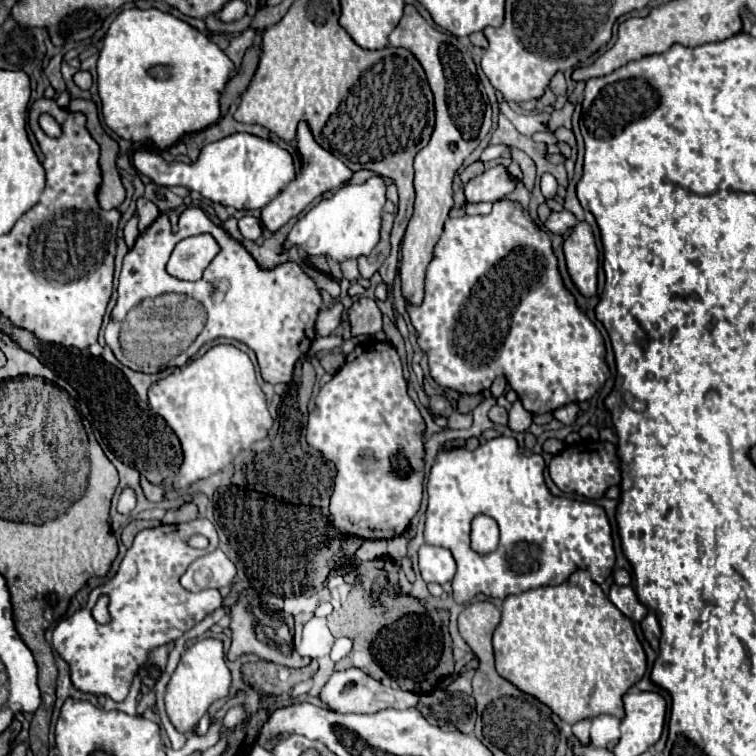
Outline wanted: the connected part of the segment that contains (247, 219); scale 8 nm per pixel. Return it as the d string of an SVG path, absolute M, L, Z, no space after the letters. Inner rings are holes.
M243 216L243 218L239 220L239 232L241 232L243 238L247 238L247 240L257 240L257 238L263 234L259 218L255 218L255 216Z

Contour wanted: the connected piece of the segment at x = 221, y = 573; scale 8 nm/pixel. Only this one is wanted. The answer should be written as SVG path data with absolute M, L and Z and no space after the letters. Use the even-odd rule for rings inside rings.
M217 548L197 558L183 574L181 584L191 592L199 592L205 588L223 588L233 582L235 574L235 564L225 556L225 552Z

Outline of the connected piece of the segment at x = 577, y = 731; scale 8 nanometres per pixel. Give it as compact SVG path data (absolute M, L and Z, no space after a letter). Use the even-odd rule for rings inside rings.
M581 720L581 722L577 722L577 724L573 726L573 734L575 734L583 744L587 744L587 740L590 739L590 727L591 720Z

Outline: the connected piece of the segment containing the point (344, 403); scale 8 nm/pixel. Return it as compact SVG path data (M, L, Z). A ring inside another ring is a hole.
M375 338L361 342L345 358L345 364L333 376L333 380L319 390L315 398L315 408L308 415L306 428L307 444L319 450L327 460L331 460L337 470L329 510L333 516L333 524L341 534L359 536L365 540L373 538L387 540L405 532L411 518L419 510L423 496L423 430L425 422L407 394L401 360L397 358L397 350L393 348L393 344ZM399 452L415 468L415 474L399 476L397 472L393 472L393 462L399 460L397 456Z

